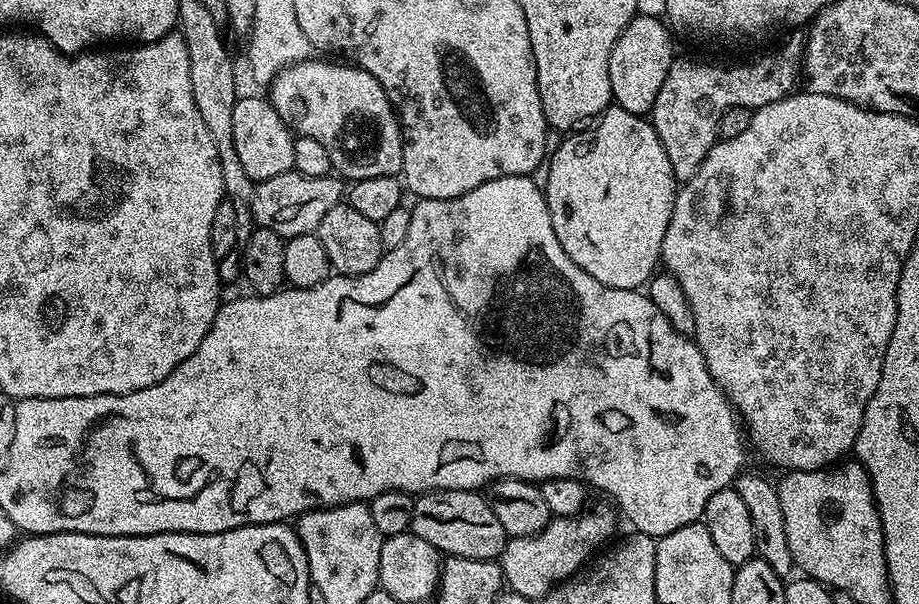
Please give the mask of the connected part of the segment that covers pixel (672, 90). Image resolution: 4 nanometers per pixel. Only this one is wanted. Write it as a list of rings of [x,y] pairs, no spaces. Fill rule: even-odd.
[[[799,39],[790,41],[781,52],[772,52],[769,56],[748,60],[745,64],[695,64],[692,60],[673,59],[666,74],[666,82],[662,82],[658,98],[654,98],[650,119],[662,142],[662,150],[666,150],[666,158],[670,158],[670,170],[674,170],[677,181],[683,182],[694,178],[696,167],[704,161],[706,154],[716,144],[718,118],[724,111],[732,106],[742,106],[751,110],[770,106],[770,102],[778,102],[797,91],[801,76],[802,44]]]

